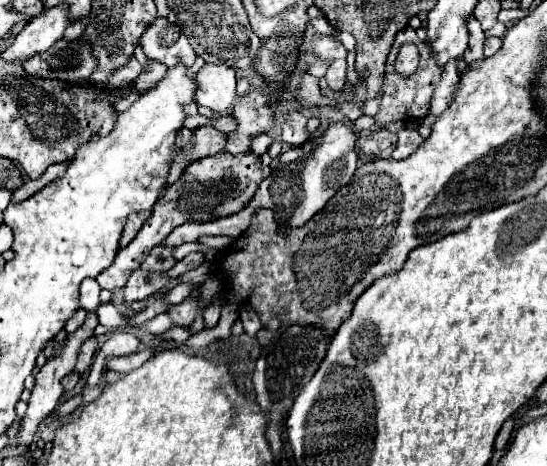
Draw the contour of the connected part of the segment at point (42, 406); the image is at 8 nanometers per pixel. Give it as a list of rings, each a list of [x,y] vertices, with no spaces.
[[[88,313],[88,317],[86,317],[86,321],[84,321],[84,325],[80,327],[80,329],[76,329],[72,335],[68,335],[68,339],[66,339],[66,343],[64,343],[64,347],[62,347],[62,351],[54,357],[54,359],[48,359],[46,361],[46,365],[40,369],[40,373],[34,377],[34,389],[32,389],[32,393],[30,393],[30,399],[28,399],[28,411],[26,411],[26,415],[24,415],[24,419],[22,419],[22,425],[20,425],[20,433],[18,433],[18,437],[16,437],[16,445],[18,447],[24,447],[24,449],[28,449],[30,445],[32,445],[32,441],[34,441],[34,435],[36,435],[36,431],[38,431],[38,425],[54,411],[54,407],[58,405],[58,399],[62,397],[62,393],[64,393],[64,387],[62,387],[62,377],[64,375],[68,375],[72,369],[74,369],[74,363],[76,363],[76,353],[78,353],[78,347],[82,345],[82,341],[84,339],[88,339],[88,337],[92,337],[94,333],[94,327],[98,325],[98,317],[94,315],[94,313]]]

